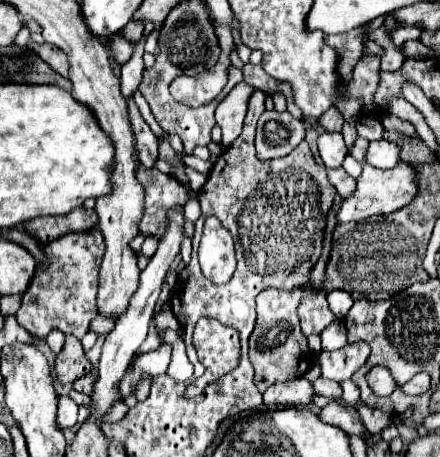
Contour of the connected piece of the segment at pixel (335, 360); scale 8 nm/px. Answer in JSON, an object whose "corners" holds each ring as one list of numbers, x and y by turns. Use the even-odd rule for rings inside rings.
{"corners":[[352,343,338,351,320,351,318,365,322,369,324,379,342,383,350,379,366,363,368,355,370,347,366,347,366,343]]}

